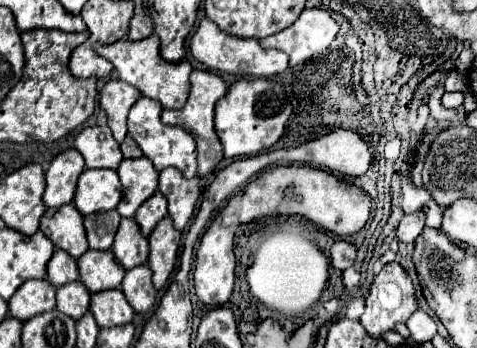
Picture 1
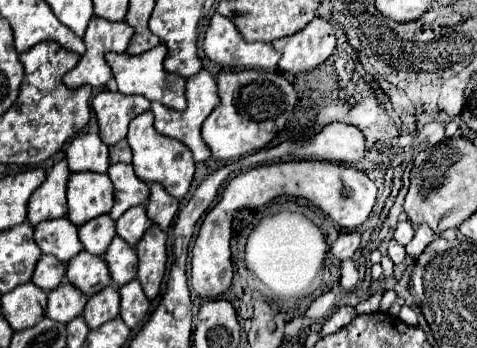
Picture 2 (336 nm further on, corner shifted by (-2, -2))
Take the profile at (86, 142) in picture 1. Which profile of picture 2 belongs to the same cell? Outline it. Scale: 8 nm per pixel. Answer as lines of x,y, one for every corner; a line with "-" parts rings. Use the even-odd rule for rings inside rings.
83,134
71,140
67,148
69,172
107,172
109,168
109,148
101,142
99,134

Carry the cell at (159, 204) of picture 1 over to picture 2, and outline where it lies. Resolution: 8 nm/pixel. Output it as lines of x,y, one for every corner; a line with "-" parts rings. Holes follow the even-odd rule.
133,206
129,208
117,222
117,234
129,244
129,246
137,246
137,242
141,240
141,236
145,234
145,230
151,226
153,222
147,218
145,214
145,206

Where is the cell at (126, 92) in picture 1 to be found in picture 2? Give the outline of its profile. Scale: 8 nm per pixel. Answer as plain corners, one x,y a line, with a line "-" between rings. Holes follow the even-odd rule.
99,92
91,102
97,122
99,122
99,136
107,146
117,144
127,136
129,122
149,110
149,100
141,96
125,96
121,92

